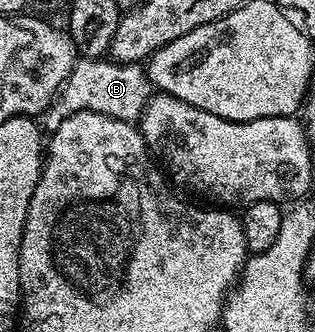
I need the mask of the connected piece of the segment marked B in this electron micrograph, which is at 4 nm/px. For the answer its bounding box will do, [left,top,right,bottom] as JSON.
[42,58,150,132]

